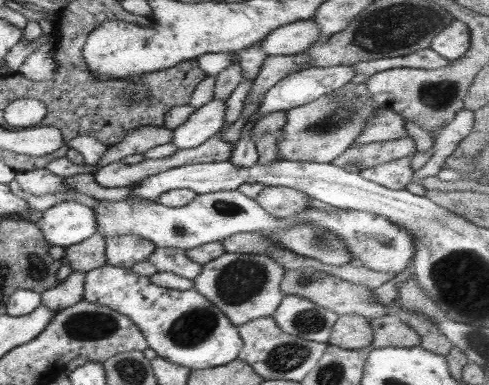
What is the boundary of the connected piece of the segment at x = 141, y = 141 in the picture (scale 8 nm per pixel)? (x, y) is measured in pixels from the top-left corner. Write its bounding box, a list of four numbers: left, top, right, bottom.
[96,125,173,166]

